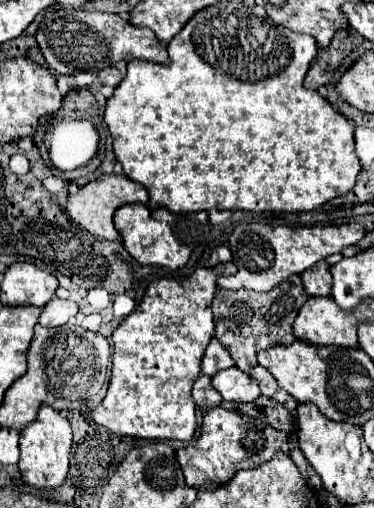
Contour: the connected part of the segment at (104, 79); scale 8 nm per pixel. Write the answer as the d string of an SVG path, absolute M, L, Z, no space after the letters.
M117 62L117 64L113 64L113 66L107 66L107 68L103 68L101 72L99 72L99 80L101 80L101 84L109 84L109 86L117 86L121 80L123 80L123 76L125 76L125 68L127 68L127 62Z

